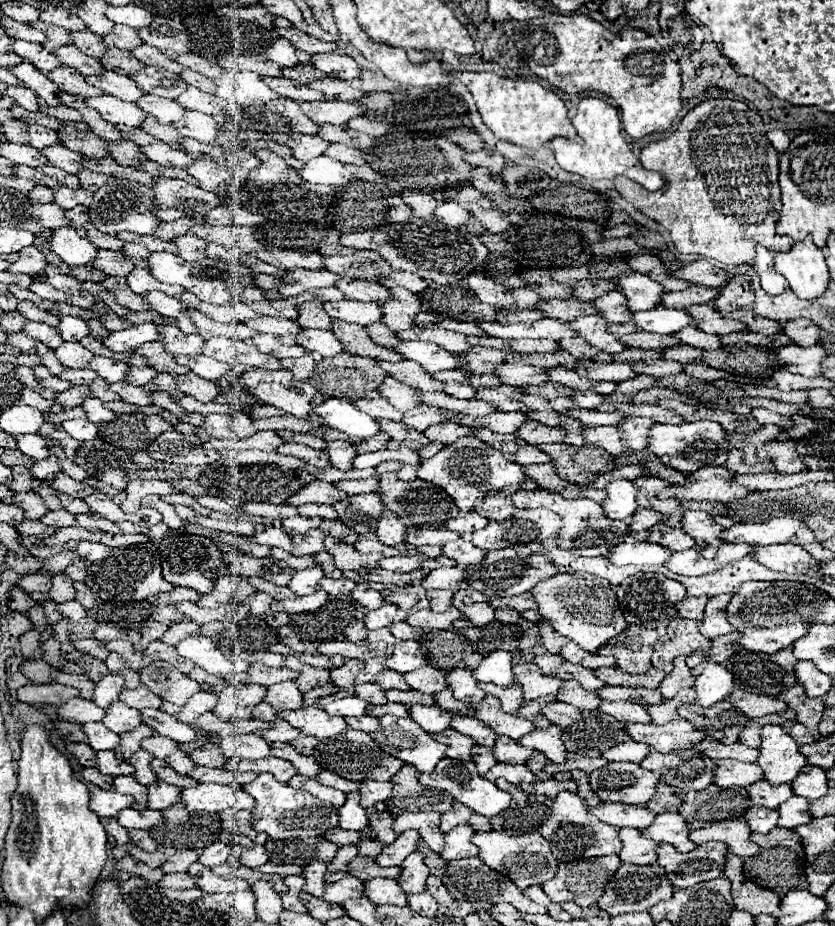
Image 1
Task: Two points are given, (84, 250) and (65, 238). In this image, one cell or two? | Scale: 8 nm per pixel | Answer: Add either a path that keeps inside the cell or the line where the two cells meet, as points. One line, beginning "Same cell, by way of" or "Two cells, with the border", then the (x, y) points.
Same cell, by way of (74, 243)

